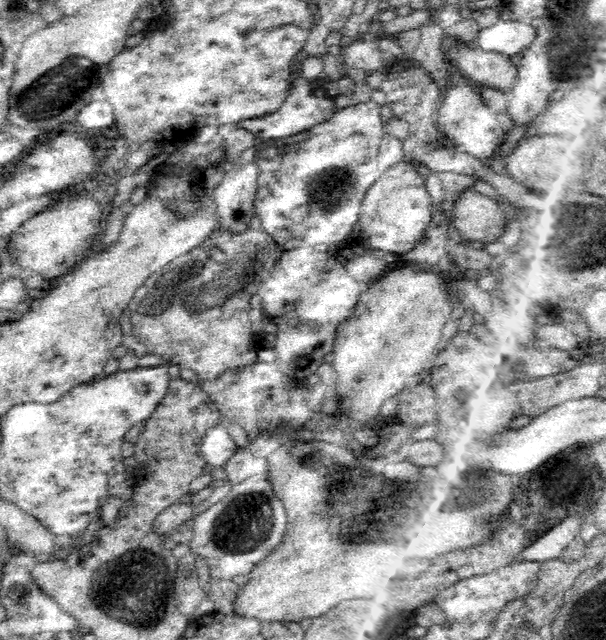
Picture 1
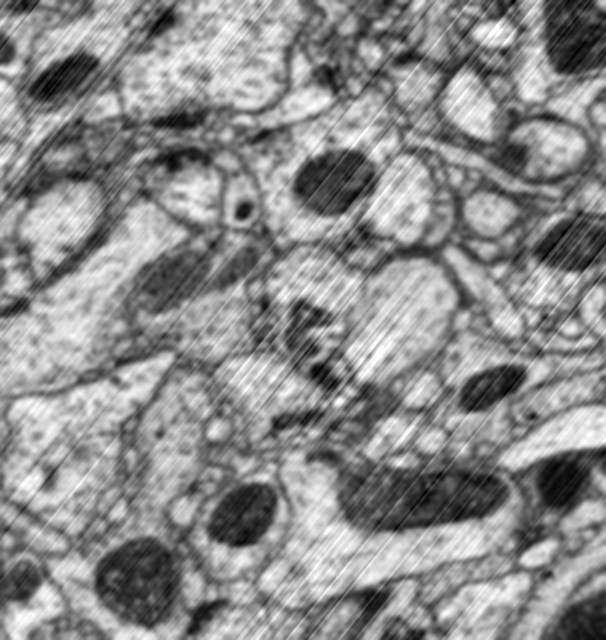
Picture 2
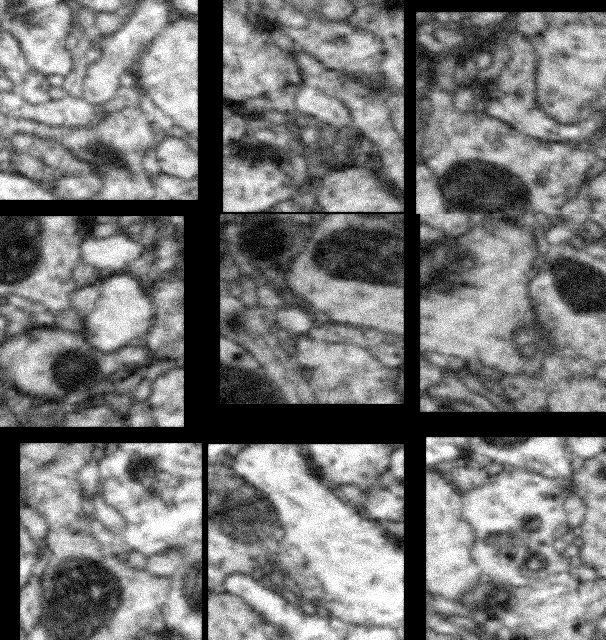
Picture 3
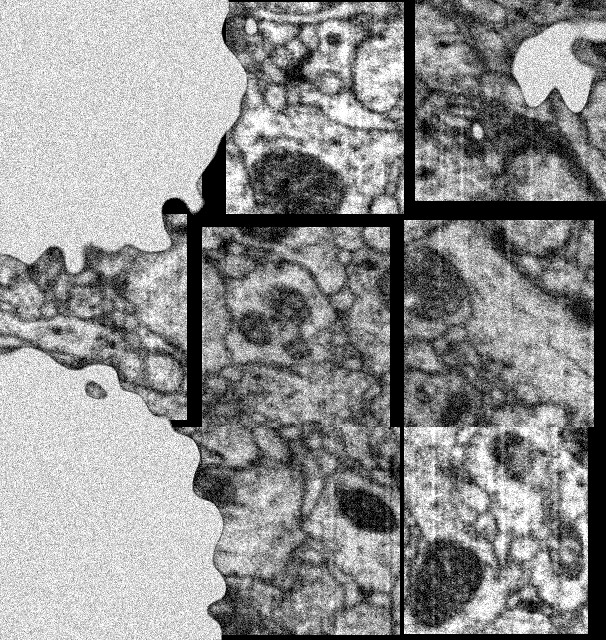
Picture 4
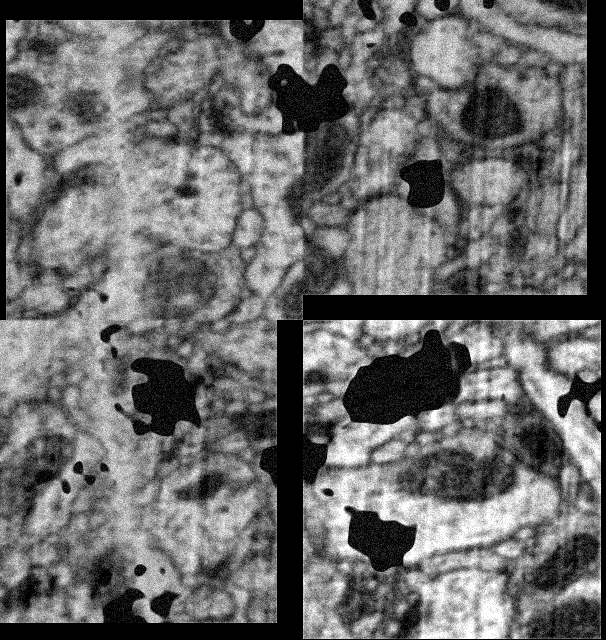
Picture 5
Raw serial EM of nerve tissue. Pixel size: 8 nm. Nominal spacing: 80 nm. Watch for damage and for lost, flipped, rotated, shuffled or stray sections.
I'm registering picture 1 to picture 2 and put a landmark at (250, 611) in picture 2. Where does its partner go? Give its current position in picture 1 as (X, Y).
(246, 619)

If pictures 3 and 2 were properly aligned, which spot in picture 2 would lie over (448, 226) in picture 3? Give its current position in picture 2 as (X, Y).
(374, 455)

